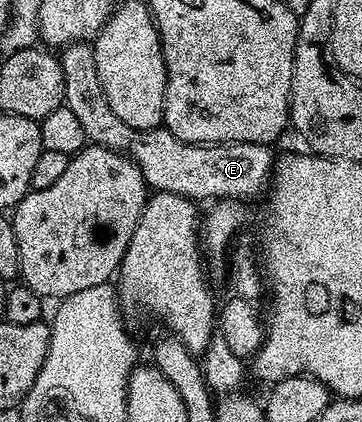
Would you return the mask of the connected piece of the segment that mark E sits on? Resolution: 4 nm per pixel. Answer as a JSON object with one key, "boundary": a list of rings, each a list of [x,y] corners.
{"boundary":[[[75,42],[74,44],[63,47],[59,51],[58,57],[62,64],[62,76],[64,77],[64,105],[68,106],[70,112],[74,112],[74,116],[81,121],[82,128],[86,131],[89,143],[93,146],[105,146],[111,150],[118,150],[120,153],[128,155],[142,172],[144,183],[148,185],[149,191],[174,192],[178,196],[186,196],[193,200],[201,200],[200,198],[208,198],[207,200],[245,200],[244,198],[254,197],[263,186],[265,189],[269,185],[274,169],[274,153],[272,154],[273,147],[271,145],[263,146],[262,144],[250,144],[249,142],[217,142],[214,146],[203,146],[202,144],[190,144],[189,142],[178,140],[178,136],[174,136],[166,128],[157,128],[155,130],[135,130],[134,128],[130,128],[126,124],[122,124],[122,120],[118,120],[118,116],[114,116],[113,110],[110,109],[110,104],[106,104],[106,96],[102,92],[100,81],[98,80],[98,64],[94,60],[94,52],[89,43]]]}

